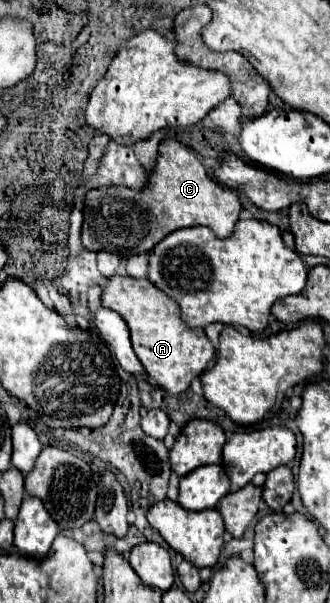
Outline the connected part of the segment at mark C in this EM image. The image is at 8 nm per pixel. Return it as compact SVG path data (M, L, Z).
M167 138L159 144L153 174L143 188L111 186L93 188L85 194L81 242L87 250L95 252L107 250L117 256L147 254L167 234L179 228L207 226L217 238L227 238L239 220L239 212L241 202L237 194L209 178L205 166L191 148Z

